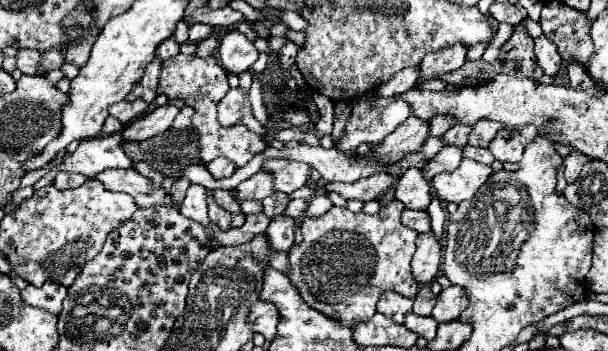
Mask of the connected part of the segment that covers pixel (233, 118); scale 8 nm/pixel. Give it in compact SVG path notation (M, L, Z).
M231 88L225 98L217 104L217 120L221 126L233 126L233 124L245 124L249 130L261 137L268 139L272 137L263 130L263 126L255 120L251 102L249 102L249 92L237 88Z

